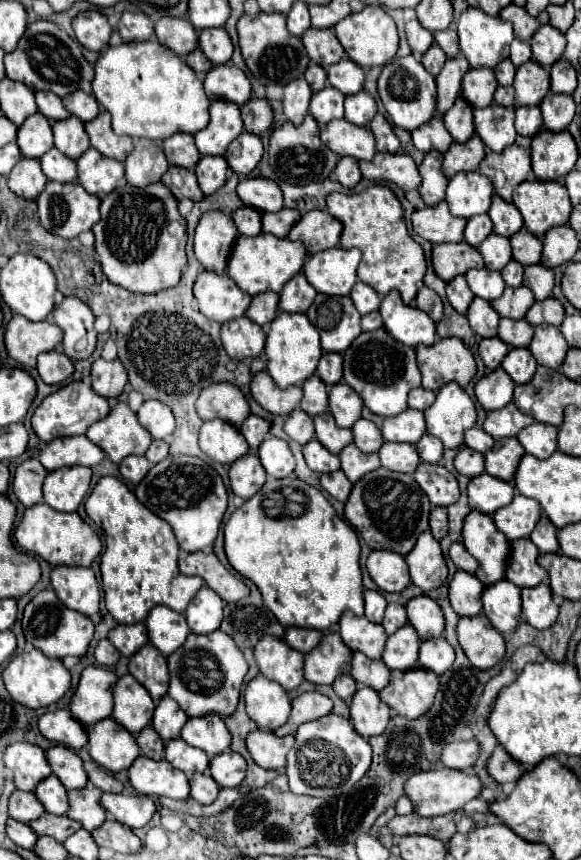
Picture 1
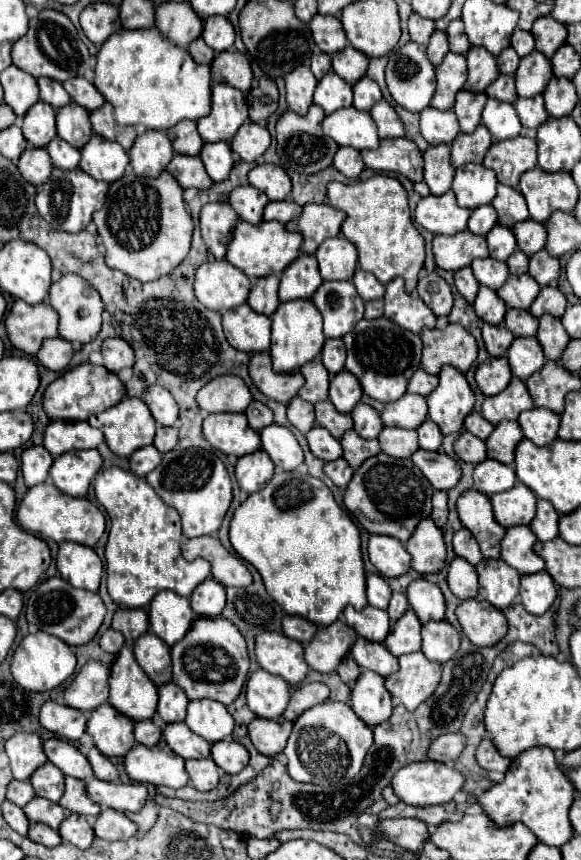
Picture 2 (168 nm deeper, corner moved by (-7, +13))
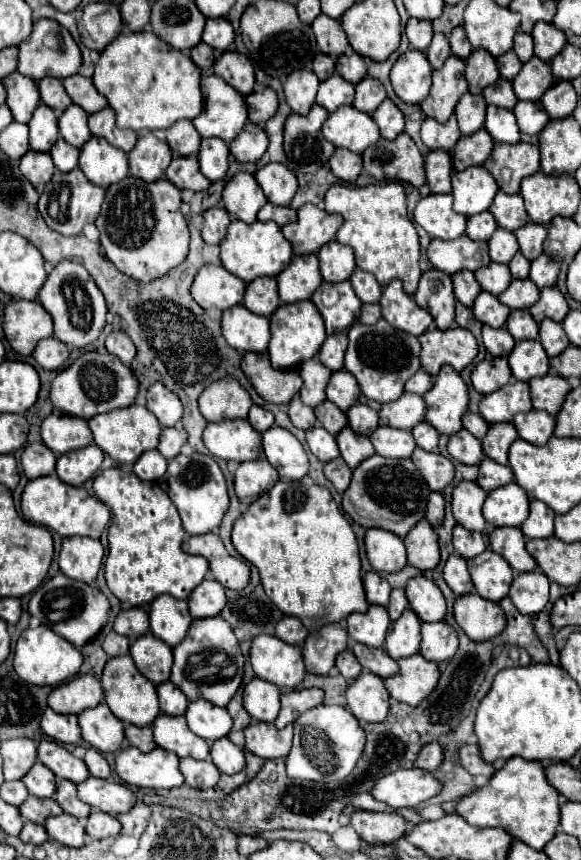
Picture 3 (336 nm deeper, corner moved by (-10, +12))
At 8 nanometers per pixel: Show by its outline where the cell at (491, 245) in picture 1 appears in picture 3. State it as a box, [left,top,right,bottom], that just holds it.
[488,229,518,263]

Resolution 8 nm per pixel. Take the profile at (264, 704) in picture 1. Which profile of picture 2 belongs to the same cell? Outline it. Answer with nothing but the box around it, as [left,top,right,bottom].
[245,668,291,720]

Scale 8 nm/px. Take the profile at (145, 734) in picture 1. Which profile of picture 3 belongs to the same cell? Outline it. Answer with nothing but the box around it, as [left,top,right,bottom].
[124,725,154,753]

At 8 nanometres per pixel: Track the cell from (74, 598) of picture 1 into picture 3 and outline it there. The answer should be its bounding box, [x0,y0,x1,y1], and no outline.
[58,535,104,585]

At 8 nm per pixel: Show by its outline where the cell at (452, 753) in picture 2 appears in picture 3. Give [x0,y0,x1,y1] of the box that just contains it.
[416,741,442,771]

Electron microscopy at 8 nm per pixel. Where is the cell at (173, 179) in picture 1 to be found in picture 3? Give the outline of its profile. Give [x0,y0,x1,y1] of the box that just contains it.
[166,157,210,193]

